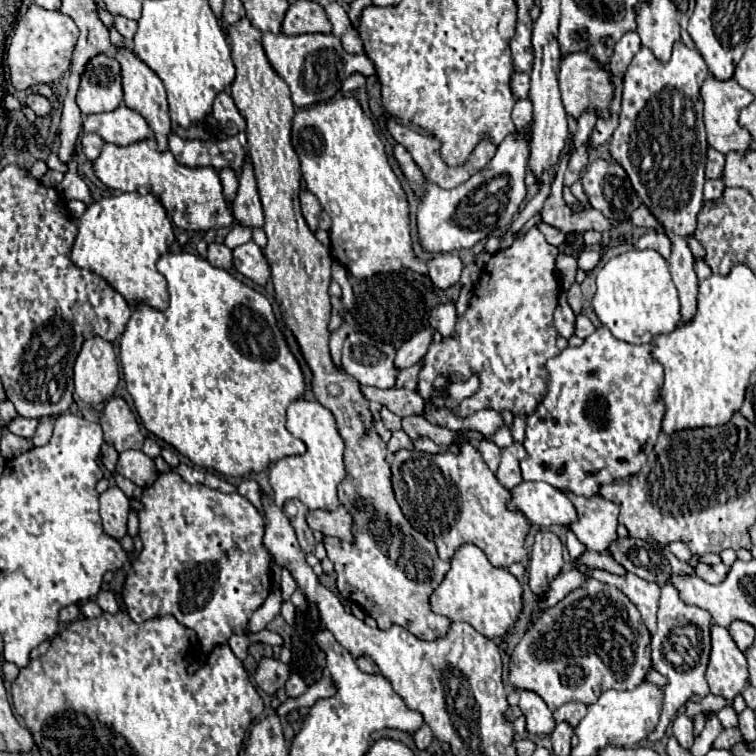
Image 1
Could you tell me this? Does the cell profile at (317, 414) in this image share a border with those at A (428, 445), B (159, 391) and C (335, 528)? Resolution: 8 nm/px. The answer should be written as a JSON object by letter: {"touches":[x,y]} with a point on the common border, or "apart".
{"A":"apart","B":{"touches":[292,435]},"C":{"touches":[323,509]}}

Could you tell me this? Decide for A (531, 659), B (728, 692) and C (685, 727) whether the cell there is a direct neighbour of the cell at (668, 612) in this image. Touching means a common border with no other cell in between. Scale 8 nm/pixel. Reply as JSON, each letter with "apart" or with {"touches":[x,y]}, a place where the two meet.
{"A":{"touches":[650,651]},"B":{"touches":[708,659]},"C":{"touches":[675,717]}}

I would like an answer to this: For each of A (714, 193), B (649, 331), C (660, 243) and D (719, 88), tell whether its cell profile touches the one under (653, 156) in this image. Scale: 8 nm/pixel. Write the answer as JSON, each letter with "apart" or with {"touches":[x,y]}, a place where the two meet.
{"A":{"touches":[703,189]},"B":{"touches":[676,289]},"C":{"touches":[670,243]},"D":{"touches":[703,111]}}

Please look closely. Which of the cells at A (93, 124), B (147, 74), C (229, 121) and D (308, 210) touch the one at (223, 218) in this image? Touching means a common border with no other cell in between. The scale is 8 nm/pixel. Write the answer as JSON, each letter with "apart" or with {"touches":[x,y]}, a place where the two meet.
{"A":{"touches":[129,143]},"B":{"touches":[157,146]},"C":"apart","D":"apart"}

